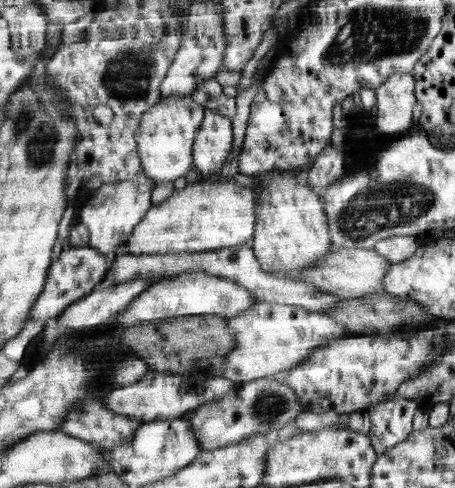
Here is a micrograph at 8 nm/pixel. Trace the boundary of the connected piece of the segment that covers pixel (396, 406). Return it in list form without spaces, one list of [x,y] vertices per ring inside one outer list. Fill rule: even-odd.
[[[396,394],[389,396],[387,401],[372,405],[369,433],[378,454],[405,441],[414,432],[415,411],[420,404],[421,401],[411,401]]]

